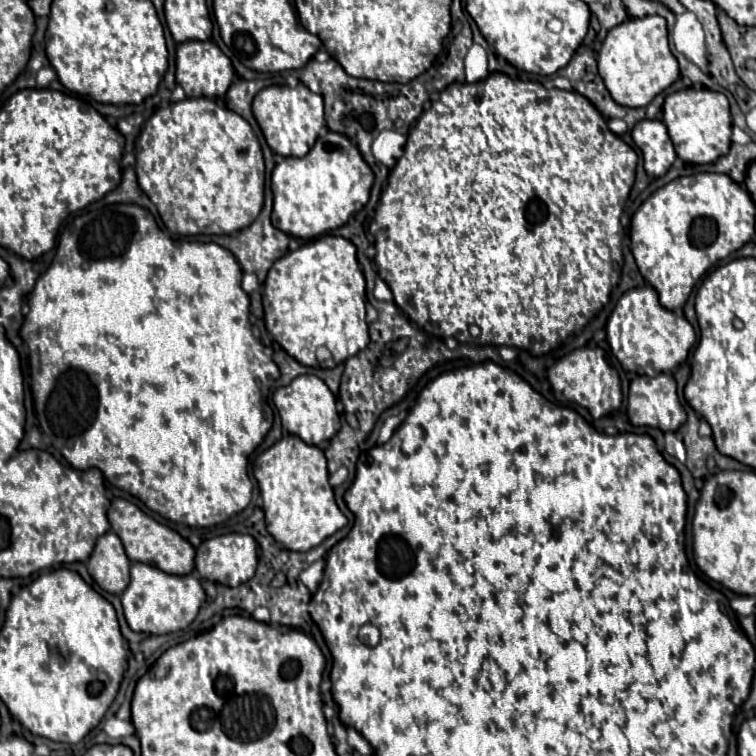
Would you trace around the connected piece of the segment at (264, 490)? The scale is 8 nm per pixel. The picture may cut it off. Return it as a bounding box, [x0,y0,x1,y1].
[253,434,347,550]

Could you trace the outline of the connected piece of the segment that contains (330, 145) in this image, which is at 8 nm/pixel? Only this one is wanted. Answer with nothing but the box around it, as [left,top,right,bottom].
[271,128,375,238]

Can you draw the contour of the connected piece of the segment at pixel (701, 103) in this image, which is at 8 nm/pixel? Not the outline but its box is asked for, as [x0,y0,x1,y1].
[663,88,733,164]

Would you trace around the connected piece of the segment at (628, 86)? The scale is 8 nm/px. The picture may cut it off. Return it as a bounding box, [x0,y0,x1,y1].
[597,14,679,108]

